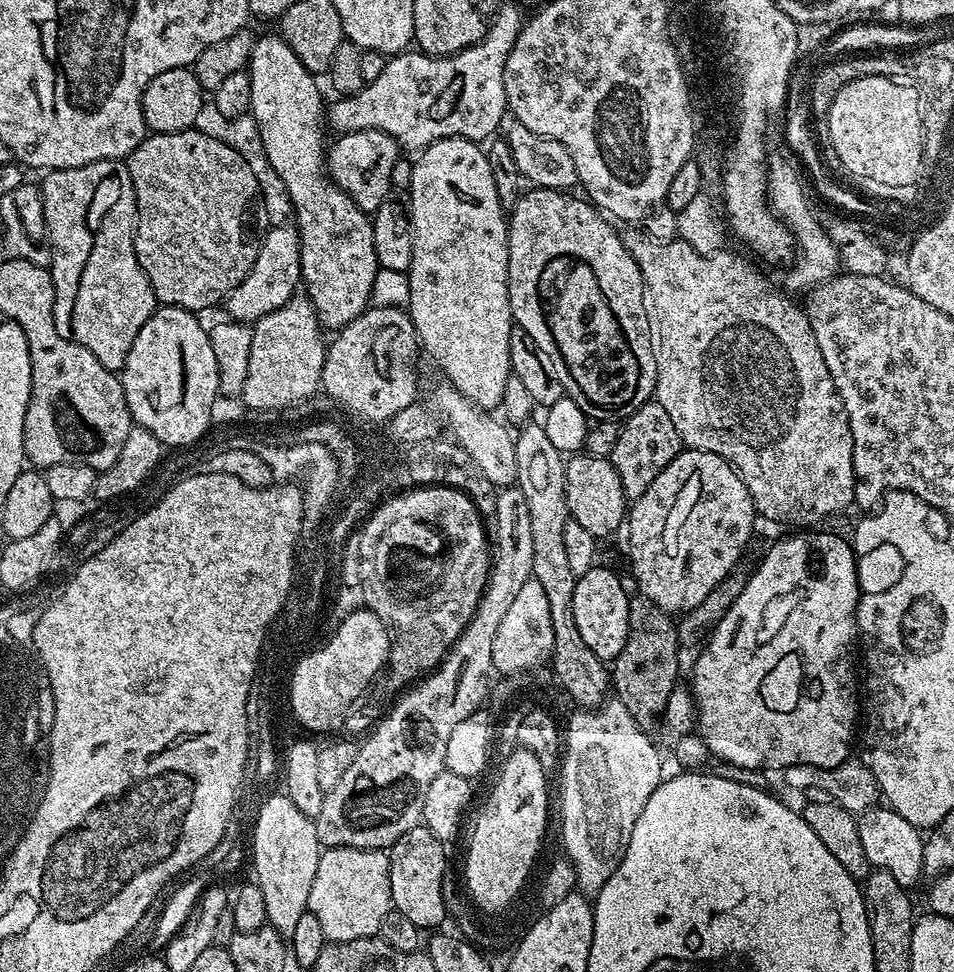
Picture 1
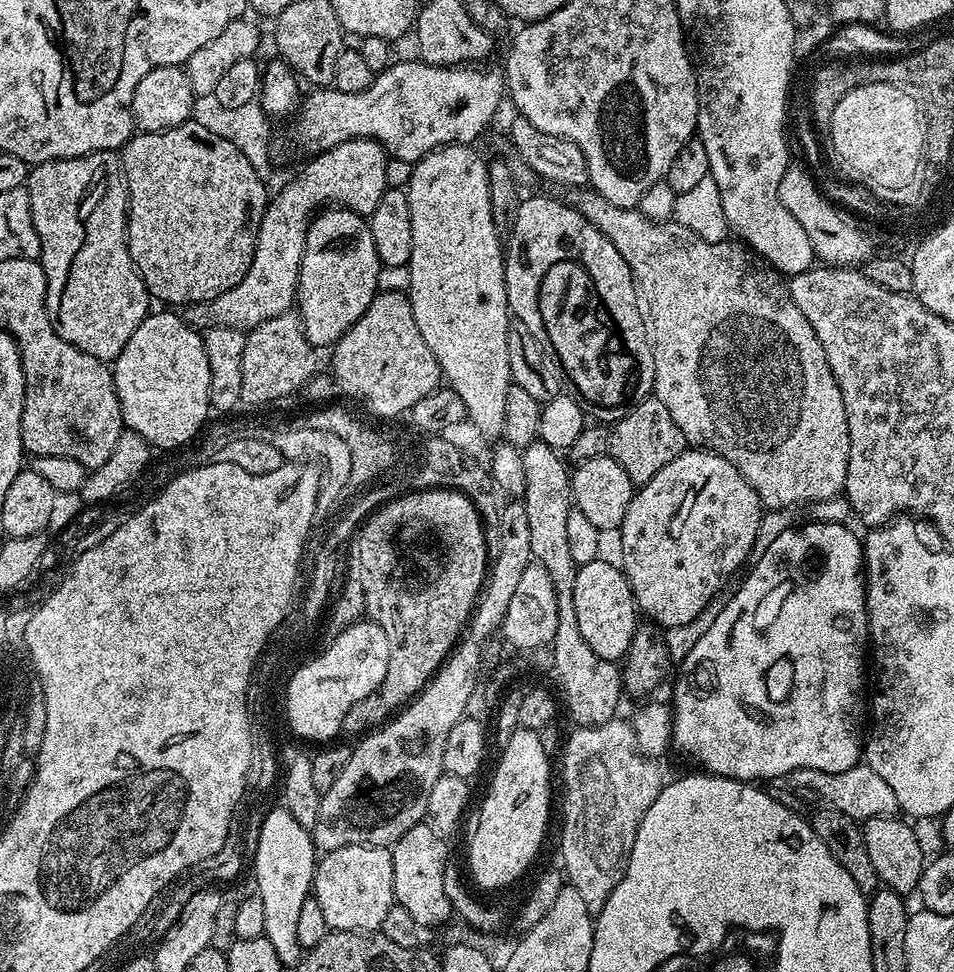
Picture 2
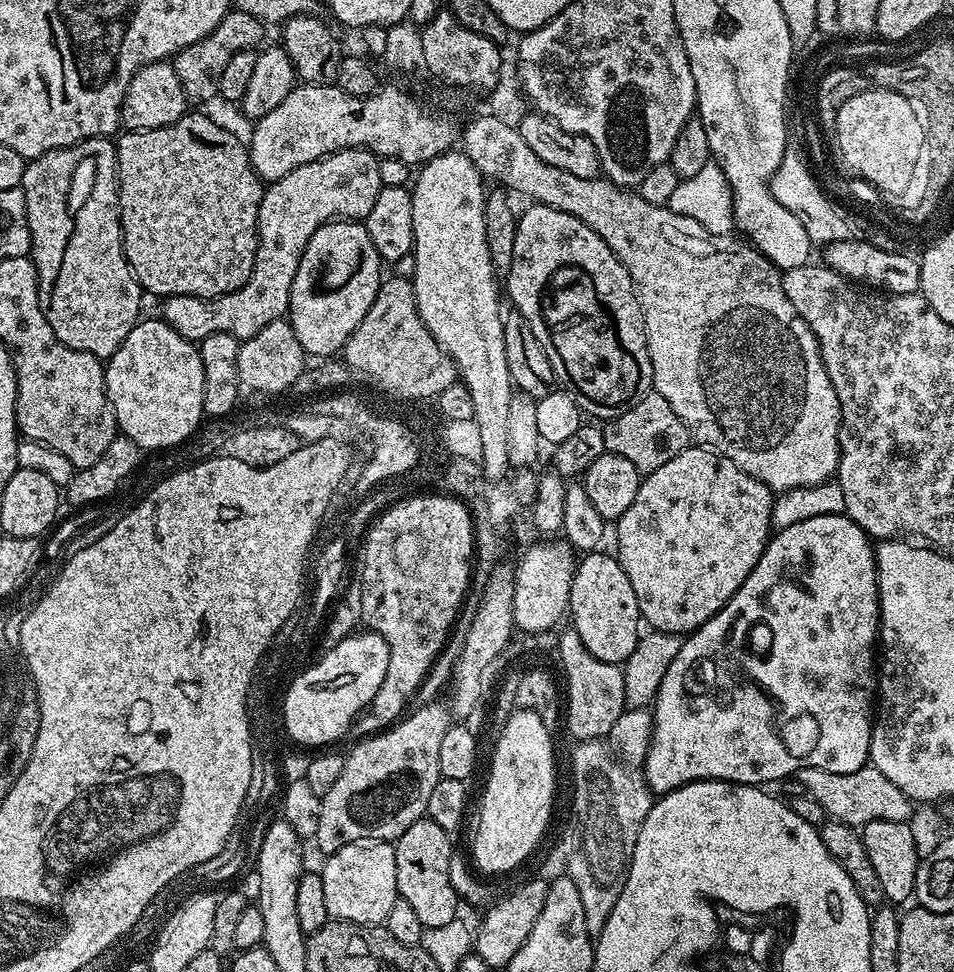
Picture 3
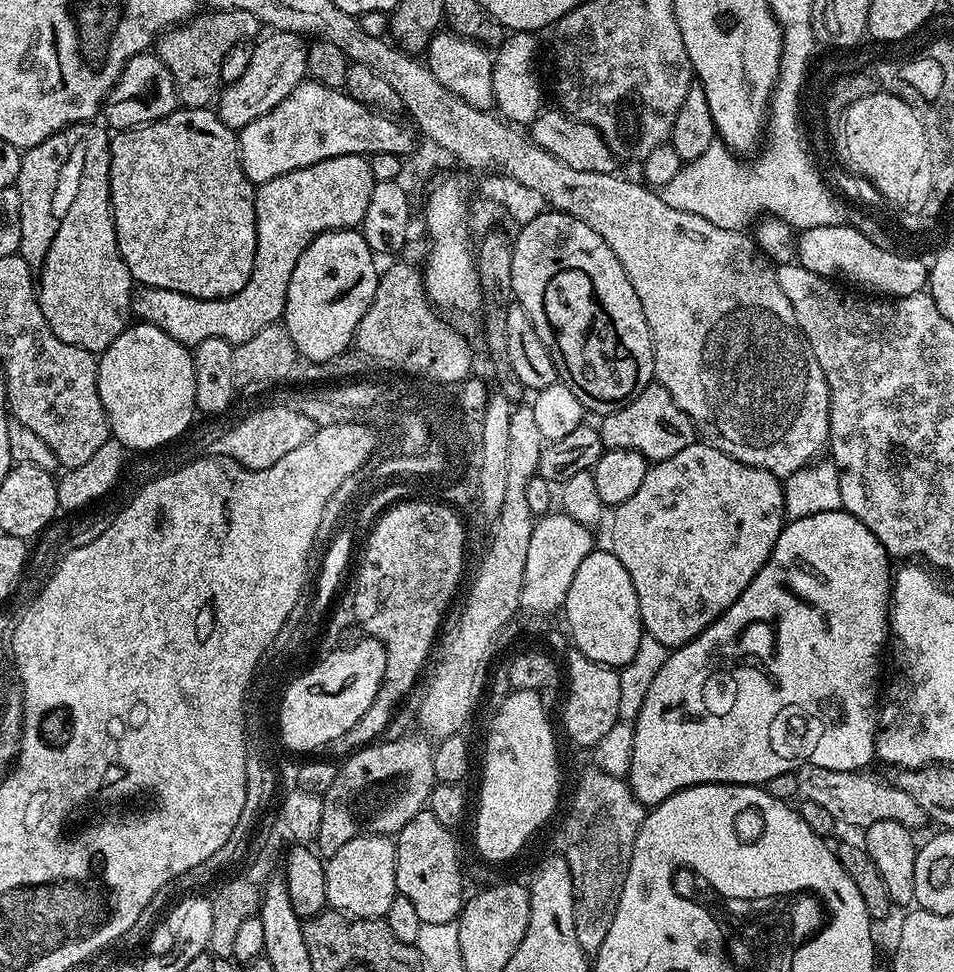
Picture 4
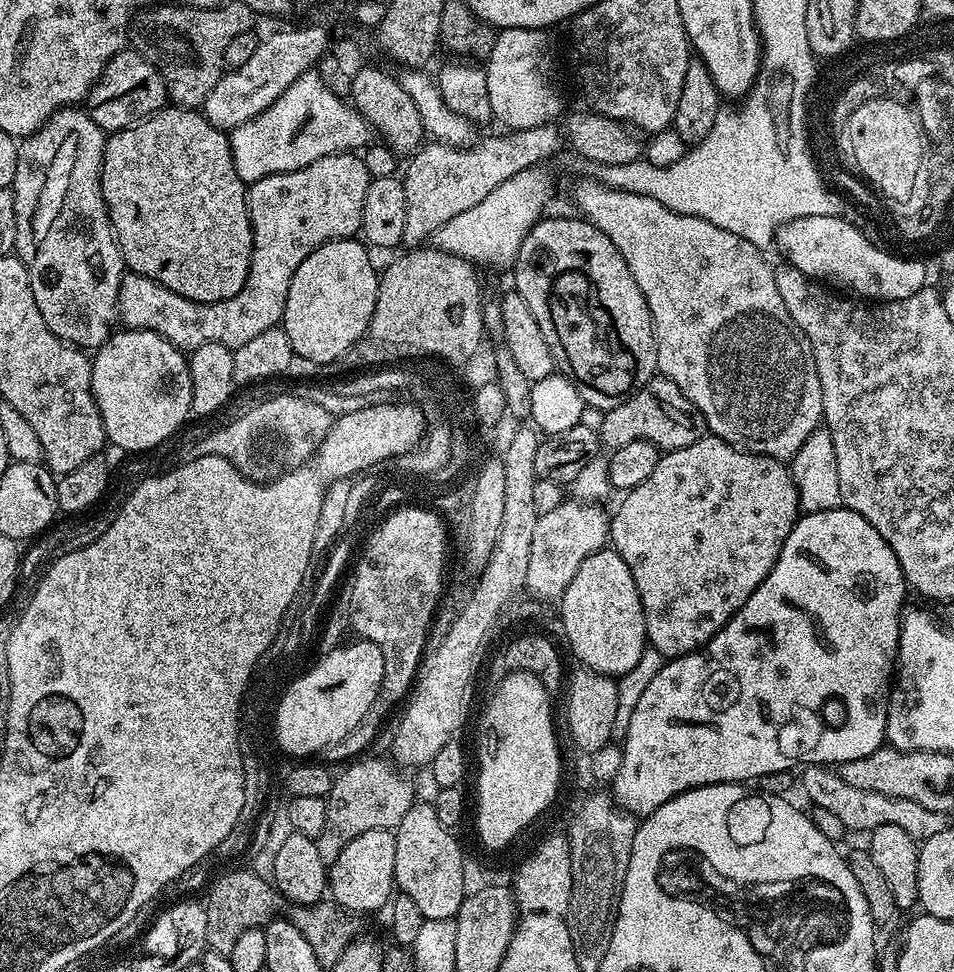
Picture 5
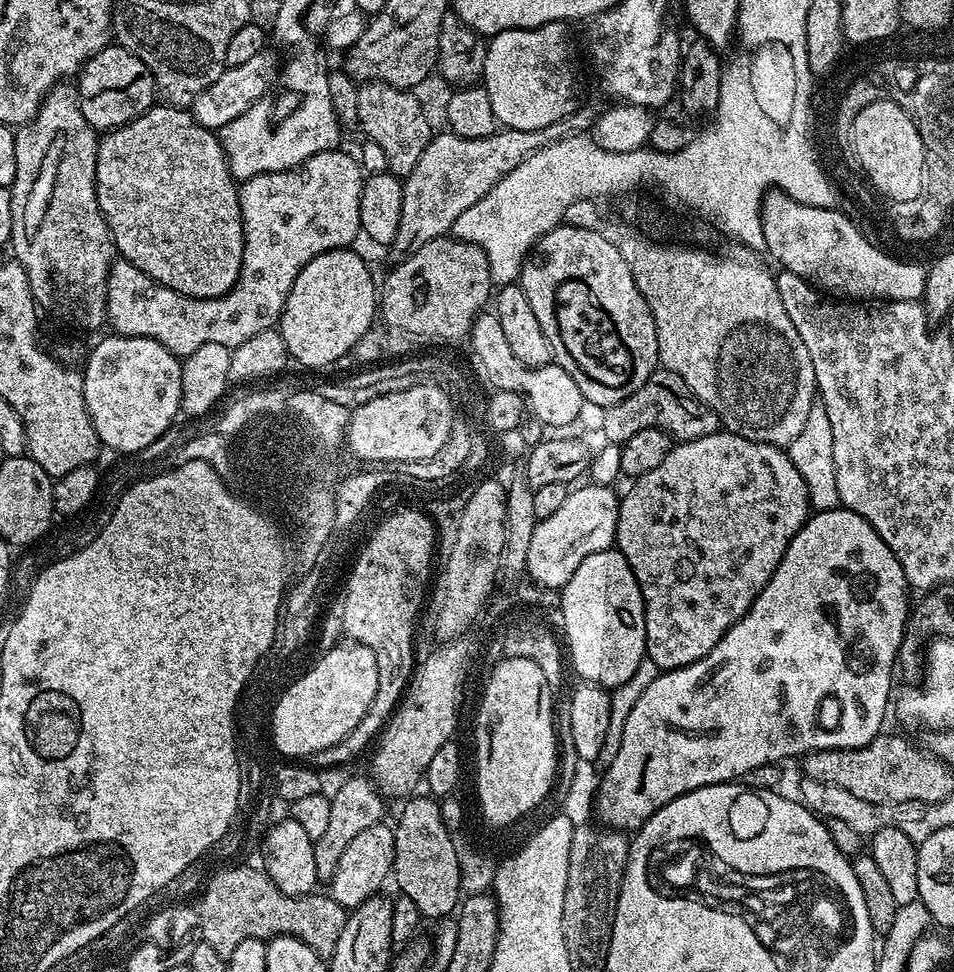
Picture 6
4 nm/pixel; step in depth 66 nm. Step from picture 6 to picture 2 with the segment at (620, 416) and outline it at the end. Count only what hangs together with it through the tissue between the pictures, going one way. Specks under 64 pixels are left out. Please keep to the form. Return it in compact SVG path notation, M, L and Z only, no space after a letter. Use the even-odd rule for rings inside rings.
M649 394L642 402L638 402L638 406L634 406L634 410L630 410L630 414L615 421L608 433L608 455L614 458L614 462L618 462L618 466L622 466L622 470L626 470L626 474L630 474L630 482L634 486L650 482L650 478L654 478L654 474L658 474L662 466L674 462L674 458L678 458L685 450L686 441L682 430L678 430L678 422L670 418L670 410L666 410L666 406L662 406L662 402L654 394Z

